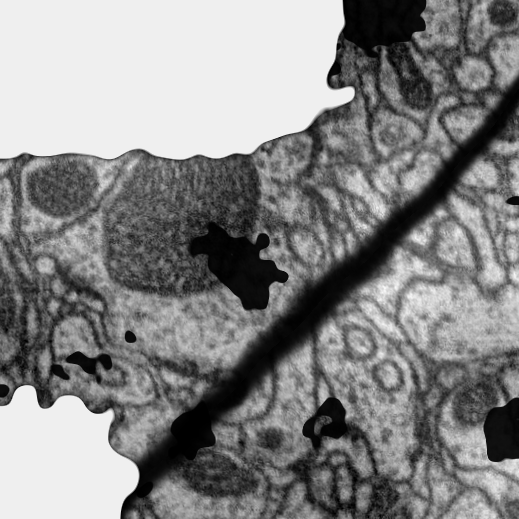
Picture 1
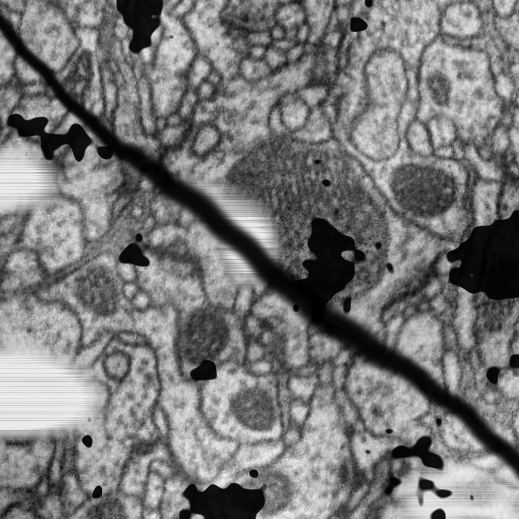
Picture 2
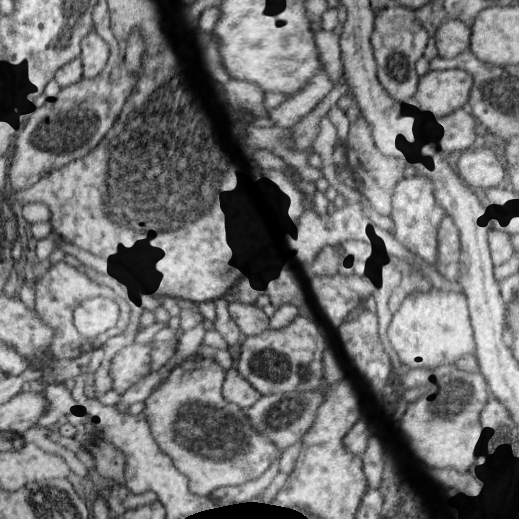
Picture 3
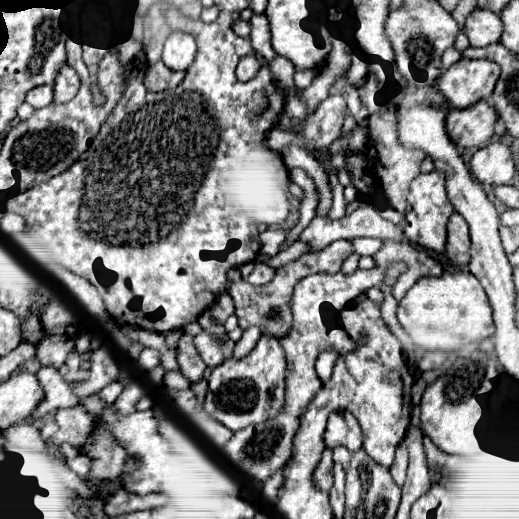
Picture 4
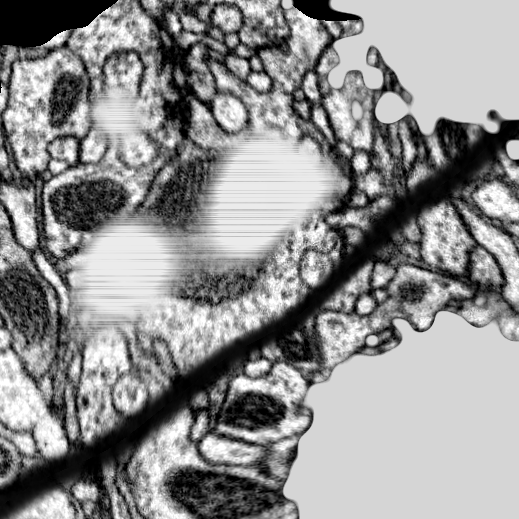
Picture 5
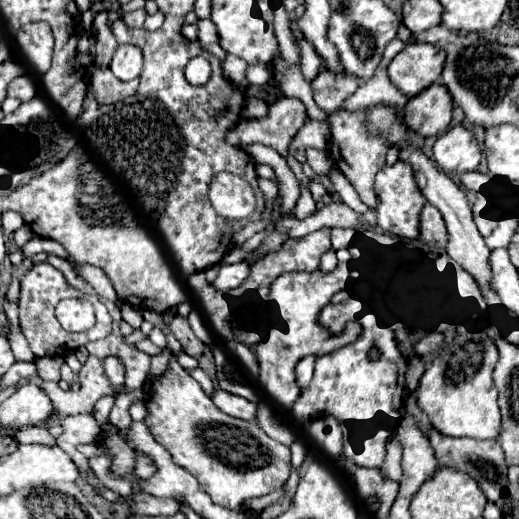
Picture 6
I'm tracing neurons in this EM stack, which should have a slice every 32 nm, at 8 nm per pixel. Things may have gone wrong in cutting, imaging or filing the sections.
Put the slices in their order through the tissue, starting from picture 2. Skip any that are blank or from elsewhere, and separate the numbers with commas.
2, 1, 5, 6, 4, 3

